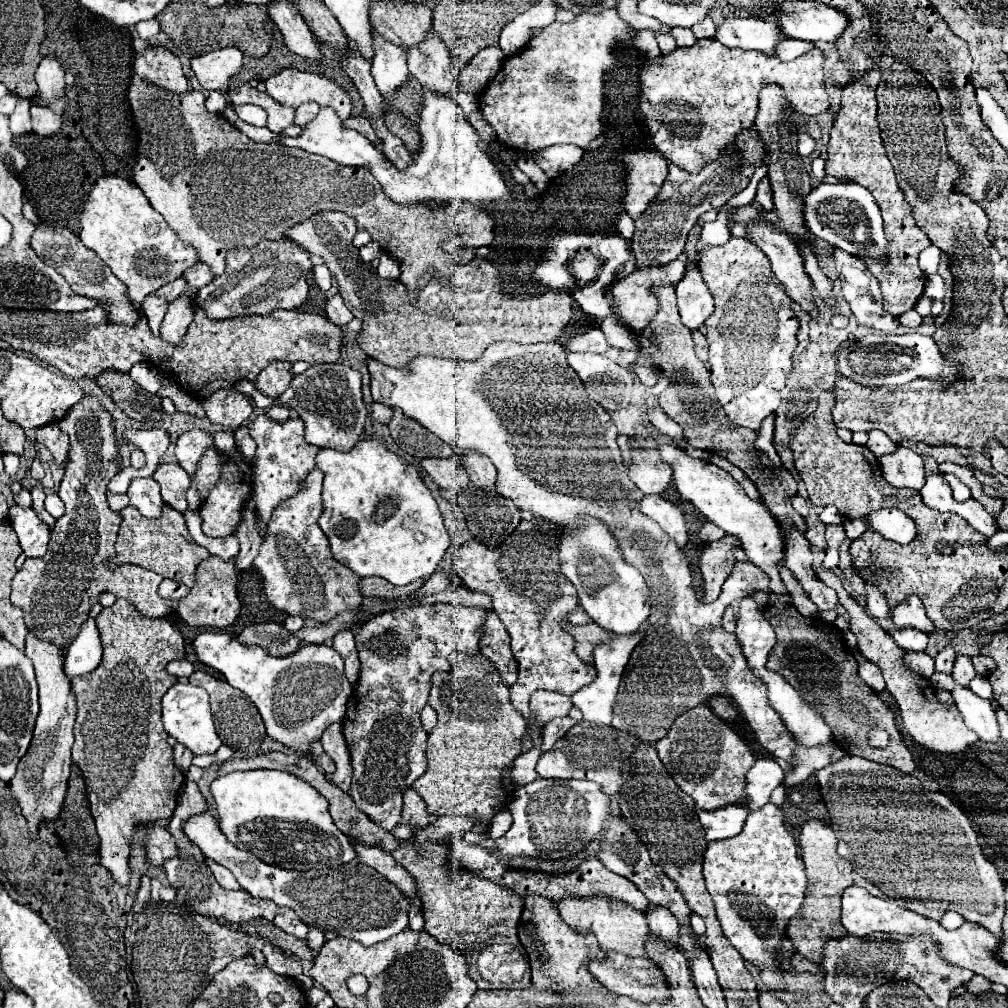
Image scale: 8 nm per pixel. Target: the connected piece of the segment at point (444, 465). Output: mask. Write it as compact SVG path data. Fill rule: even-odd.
M426 458L420 462L420 466L440 488L454 488L454 484L458 484L460 488L466 488L470 484L466 470L460 466L456 458L450 458L450 460Z

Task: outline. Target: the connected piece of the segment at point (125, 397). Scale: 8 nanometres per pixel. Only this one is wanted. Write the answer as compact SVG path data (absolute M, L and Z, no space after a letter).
M102 372L96 382L128 418L150 424L162 418L162 400L156 394L144 392L128 374Z

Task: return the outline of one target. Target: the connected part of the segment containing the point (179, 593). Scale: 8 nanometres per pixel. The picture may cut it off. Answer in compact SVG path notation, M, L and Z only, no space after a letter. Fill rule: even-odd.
M164 578L164 580L162 580L162 584L160 584L158 594L160 594L162 598L176 598L176 600L180 600L180 598L184 598L184 596L188 594L188 588L186 588L184 584L176 582L176 580Z

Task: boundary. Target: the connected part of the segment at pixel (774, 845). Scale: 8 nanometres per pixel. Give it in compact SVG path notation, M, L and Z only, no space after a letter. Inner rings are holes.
M766 804L764 808L750 812L738 836L708 844L702 866L706 888L714 898L724 936L746 962L760 970L760 978L766 986L782 990L782 970L774 958L786 936L788 920L804 902L806 874L798 856L798 846L784 826L780 808Z

